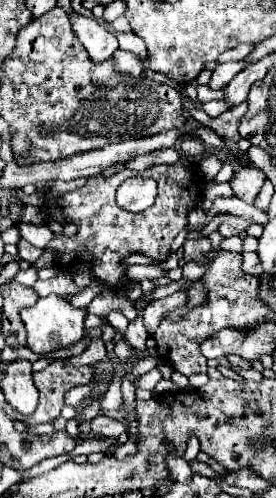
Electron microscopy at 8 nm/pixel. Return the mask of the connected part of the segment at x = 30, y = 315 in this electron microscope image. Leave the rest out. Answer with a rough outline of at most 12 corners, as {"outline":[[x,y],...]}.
{"outline":[[47,295],[21,311],[37,355],[81,341],[85,309]]}

